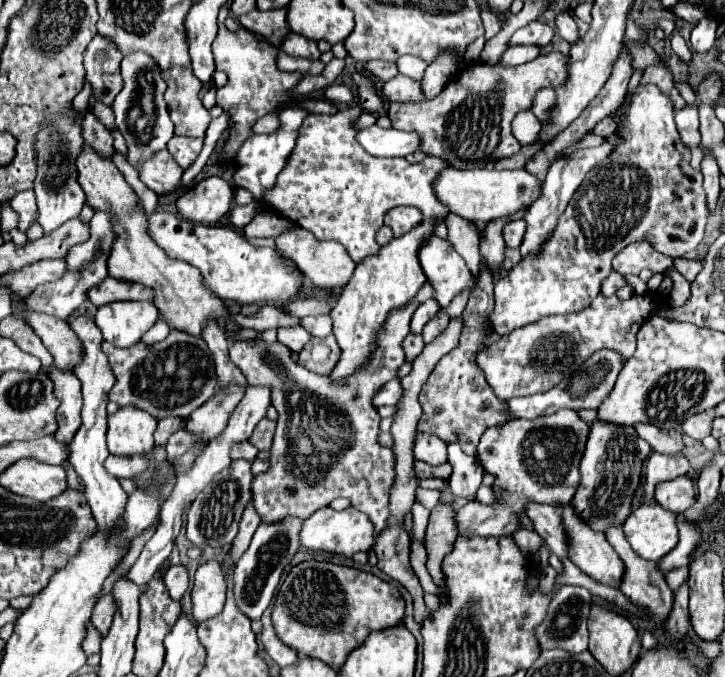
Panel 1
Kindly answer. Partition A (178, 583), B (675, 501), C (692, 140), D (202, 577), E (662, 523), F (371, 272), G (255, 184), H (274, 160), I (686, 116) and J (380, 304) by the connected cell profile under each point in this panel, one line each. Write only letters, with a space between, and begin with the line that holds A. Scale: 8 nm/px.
A
B
C I
D
E
F J
G H

